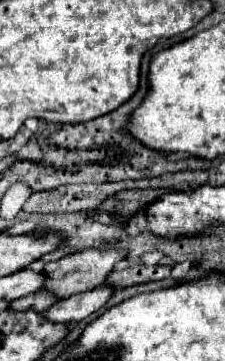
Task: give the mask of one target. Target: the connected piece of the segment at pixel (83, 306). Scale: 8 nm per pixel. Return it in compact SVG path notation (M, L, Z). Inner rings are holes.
M103 284L99 288L93 288L89 292L83 292L83 294L75 294L75 296L69 296L65 300L59 300L57 304L53 304L47 312L45 312L45 318L49 318L51 322L59 322L59 324L75 324L75 322L81 322L85 320L87 316L91 316L93 312L101 310L107 300L113 296L113 286L109 284Z

